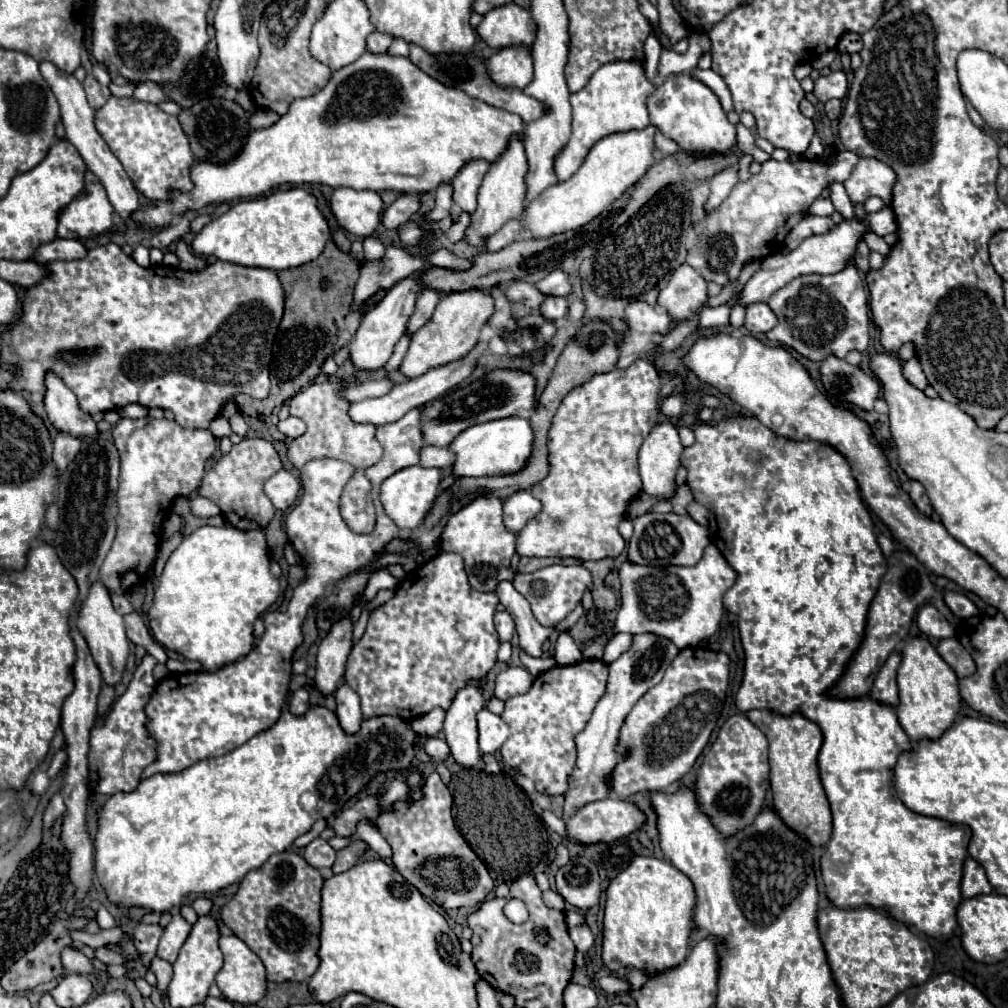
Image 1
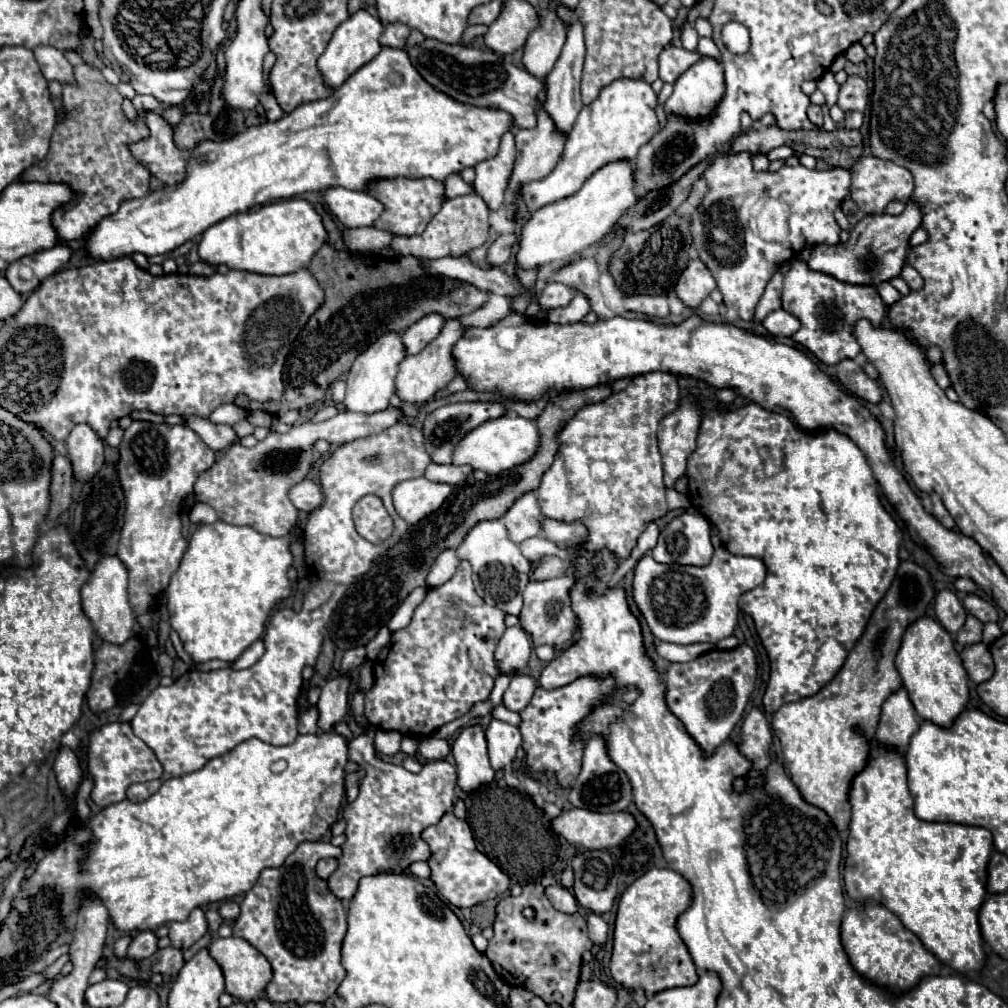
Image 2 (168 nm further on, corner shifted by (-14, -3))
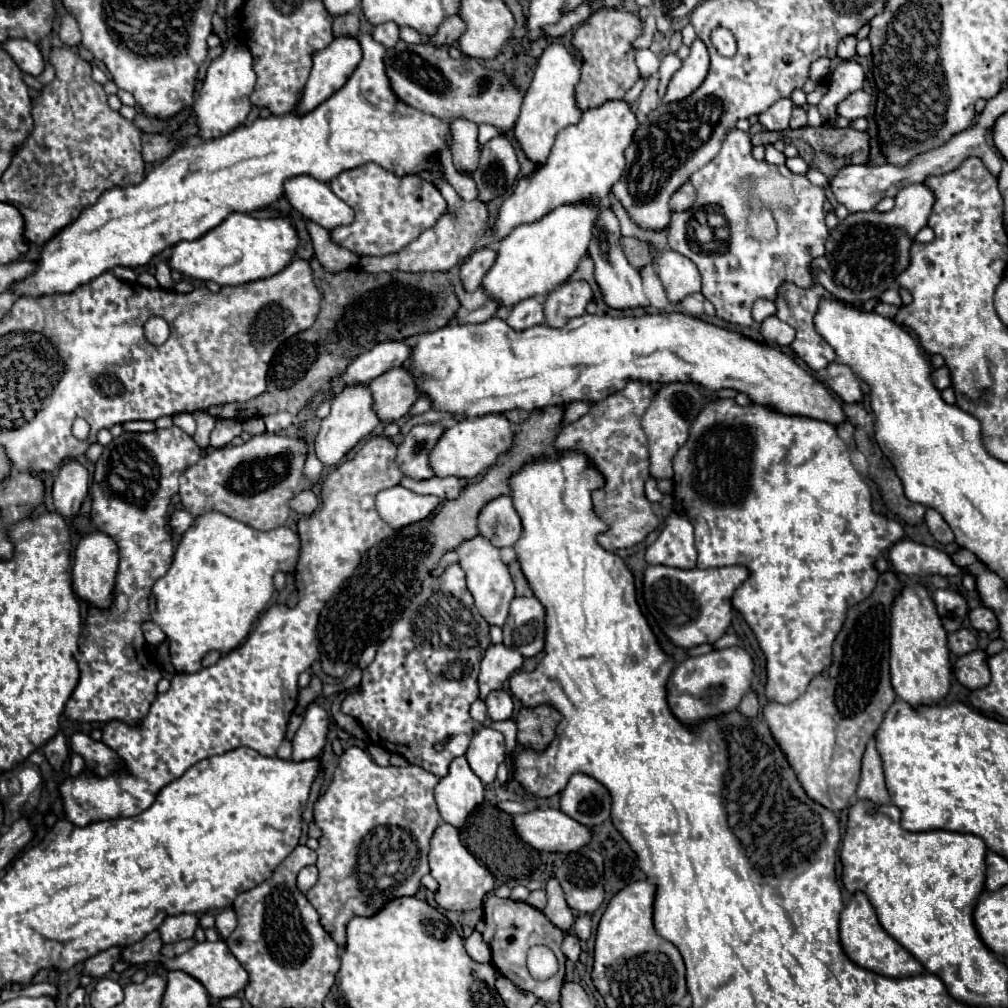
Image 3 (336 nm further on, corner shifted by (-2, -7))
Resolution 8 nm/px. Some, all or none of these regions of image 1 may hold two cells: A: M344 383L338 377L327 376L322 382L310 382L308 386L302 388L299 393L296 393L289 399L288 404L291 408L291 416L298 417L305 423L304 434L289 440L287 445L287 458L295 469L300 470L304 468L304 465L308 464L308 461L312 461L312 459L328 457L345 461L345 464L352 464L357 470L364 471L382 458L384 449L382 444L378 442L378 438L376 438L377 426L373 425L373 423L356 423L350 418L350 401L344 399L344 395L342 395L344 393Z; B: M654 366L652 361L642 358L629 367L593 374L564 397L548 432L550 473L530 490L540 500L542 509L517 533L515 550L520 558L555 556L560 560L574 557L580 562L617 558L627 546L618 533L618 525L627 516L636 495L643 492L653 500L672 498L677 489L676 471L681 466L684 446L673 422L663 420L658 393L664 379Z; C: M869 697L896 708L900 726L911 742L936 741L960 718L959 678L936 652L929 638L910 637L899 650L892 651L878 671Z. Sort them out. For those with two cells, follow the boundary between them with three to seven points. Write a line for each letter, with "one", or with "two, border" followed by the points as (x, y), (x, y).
A: one
B: two, border (662, 419), (644, 438), (638, 450), (637, 462), (641, 491)
C: two, border (900, 649), (901, 660), (896, 671), (898, 699), (897, 705), (894, 707)

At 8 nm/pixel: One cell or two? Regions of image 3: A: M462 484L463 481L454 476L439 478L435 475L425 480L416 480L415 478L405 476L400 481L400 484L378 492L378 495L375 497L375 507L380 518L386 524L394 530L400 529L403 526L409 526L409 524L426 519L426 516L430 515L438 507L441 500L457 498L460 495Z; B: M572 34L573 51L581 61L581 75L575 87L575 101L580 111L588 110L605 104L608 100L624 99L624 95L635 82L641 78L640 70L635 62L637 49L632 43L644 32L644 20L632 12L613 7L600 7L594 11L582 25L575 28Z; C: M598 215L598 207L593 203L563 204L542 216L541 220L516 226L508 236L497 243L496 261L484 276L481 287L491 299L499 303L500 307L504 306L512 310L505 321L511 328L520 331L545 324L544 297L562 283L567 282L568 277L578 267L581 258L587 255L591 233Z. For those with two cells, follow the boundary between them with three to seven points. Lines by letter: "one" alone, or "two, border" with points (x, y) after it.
A: two, border (400, 485), (404, 485), (417, 493), (437, 495), (441, 499)
B: one
C: two, border (543, 298), (541, 296), (526, 297), (510, 308)

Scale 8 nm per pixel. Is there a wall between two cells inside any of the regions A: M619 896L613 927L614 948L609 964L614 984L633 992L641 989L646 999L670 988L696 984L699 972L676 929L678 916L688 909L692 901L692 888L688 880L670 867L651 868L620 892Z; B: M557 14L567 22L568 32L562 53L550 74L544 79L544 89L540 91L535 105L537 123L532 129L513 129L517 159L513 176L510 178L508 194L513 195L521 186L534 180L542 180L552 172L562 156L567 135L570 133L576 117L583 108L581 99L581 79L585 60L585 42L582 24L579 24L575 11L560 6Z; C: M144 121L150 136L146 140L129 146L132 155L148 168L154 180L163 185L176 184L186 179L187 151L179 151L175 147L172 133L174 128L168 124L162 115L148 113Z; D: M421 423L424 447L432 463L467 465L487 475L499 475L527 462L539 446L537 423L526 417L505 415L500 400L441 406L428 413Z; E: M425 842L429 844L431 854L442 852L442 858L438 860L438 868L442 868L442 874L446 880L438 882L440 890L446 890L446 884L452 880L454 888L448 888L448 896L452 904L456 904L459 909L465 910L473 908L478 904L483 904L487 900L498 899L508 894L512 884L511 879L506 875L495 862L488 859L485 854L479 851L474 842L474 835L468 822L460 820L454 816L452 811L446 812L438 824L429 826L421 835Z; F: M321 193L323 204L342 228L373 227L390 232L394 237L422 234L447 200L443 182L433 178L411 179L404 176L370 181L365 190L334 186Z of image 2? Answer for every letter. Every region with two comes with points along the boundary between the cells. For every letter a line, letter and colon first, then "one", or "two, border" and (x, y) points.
A: one
B: two, border (544, 87), (544, 108), (556, 126), (566, 135)
C: one
D: two, border (504, 415), (486, 419), (474, 427), (453, 448), (451, 463)
E: one
F: two, border (364, 190), (382, 205), (382, 210), (371, 224), (372, 226)

